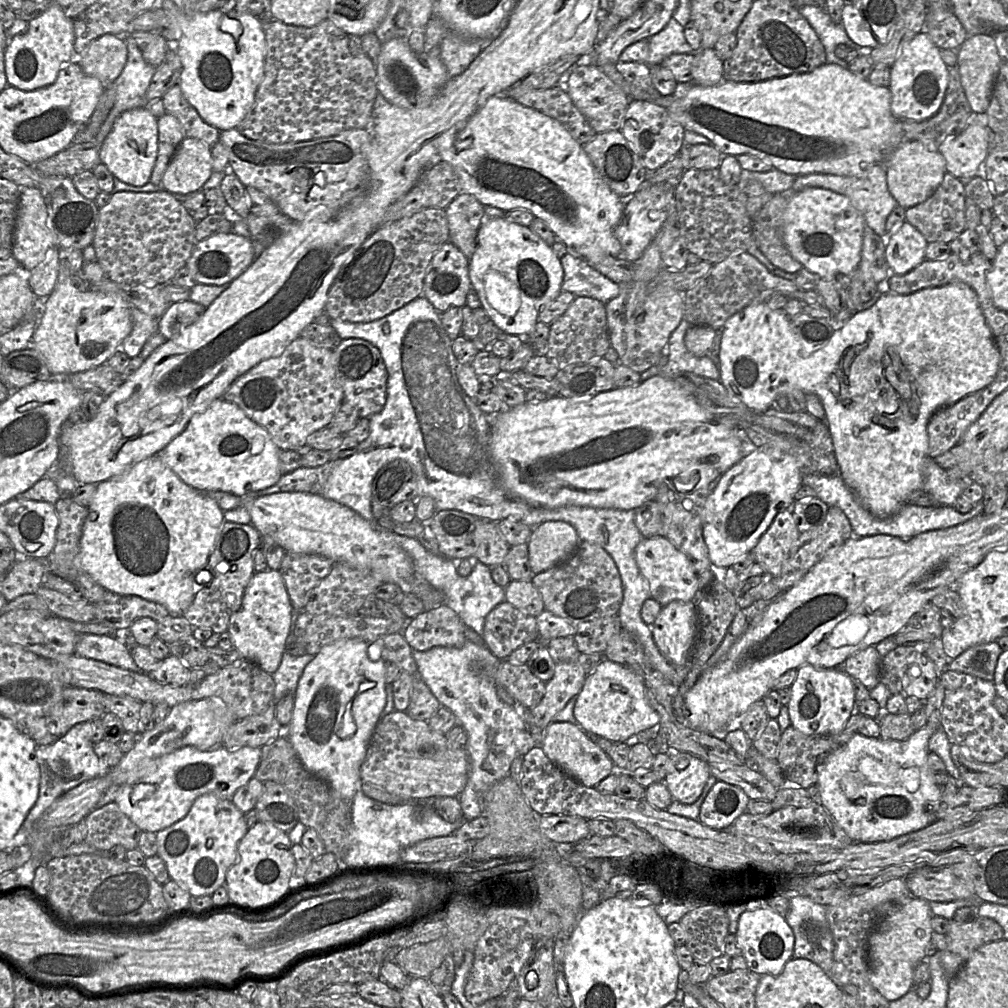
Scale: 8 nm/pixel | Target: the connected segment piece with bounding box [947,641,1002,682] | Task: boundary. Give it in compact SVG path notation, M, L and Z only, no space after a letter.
M997 641L978 644L967 648L958 657L951 660L947 668L993 682L995 668L1001 653L1002 649Z

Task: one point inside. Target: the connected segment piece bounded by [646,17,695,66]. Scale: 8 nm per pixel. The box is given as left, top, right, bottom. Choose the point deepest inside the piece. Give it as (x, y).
(670, 40)

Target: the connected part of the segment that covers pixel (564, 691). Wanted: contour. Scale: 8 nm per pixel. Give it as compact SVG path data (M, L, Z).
M578 661L555 664L553 677L546 682L545 694L538 705L531 708L536 725L545 730L567 702L581 691L587 674Z

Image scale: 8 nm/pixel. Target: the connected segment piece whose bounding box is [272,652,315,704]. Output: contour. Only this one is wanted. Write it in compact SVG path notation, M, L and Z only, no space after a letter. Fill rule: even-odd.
M286 652L283 654L279 668L272 674L275 681L274 704L285 696L295 693L305 667L314 656L307 653L302 656L293 656Z

